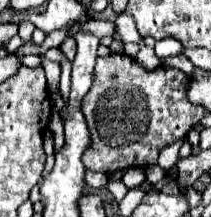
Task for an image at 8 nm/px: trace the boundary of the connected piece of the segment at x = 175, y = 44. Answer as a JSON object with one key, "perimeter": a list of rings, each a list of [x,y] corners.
{"perimeter":[[[164,38],[164,40],[158,40],[156,46],[154,46],[154,52],[158,58],[168,58],[168,56],[176,56],[182,52],[182,44],[174,38]]]}

